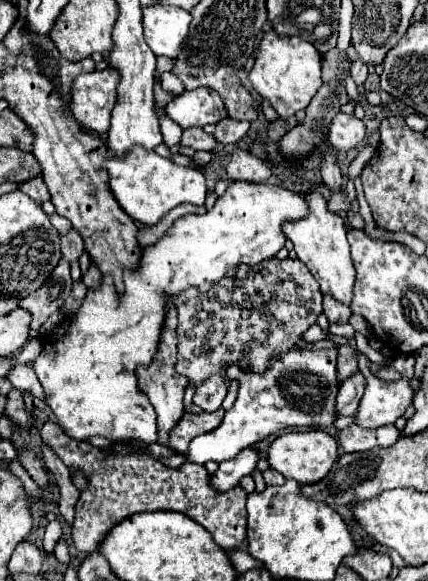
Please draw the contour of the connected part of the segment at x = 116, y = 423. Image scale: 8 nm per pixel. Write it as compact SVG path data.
M232 182L226 192L222 196L218 196L216 204L212 210L208 210L206 214L198 216L198 214L188 214L188 216L182 216L178 220L174 220L174 224L166 230L166 234L142 248L142 258L140 258L140 266L134 268L134 270L124 270L124 292L120 294L116 288L114 288L114 282L108 274L102 274L102 280L100 280L100 286L98 288L90 288L82 306L76 310L76 314L72 314L70 318L66 318L62 324L58 324L58 328L50 334L46 334L42 338L42 352L40 356L36 358L34 362L34 372L38 376L38 382L42 384L44 388L44 394L46 394L46 402L48 406L52 408L54 416L58 418L60 426L64 428L64 432L76 440L86 440L88 436L104 436L108 438L110 442L122 442L122 440L128 440L128 438L140 438L148 444L154 444L156 442L156 412L152 412L152 404L148 404L148 398L140 392L138 388L138 378L136 378L136 368L138 366L148 366L152 364L154 360L154 354L156 354L156 348L158 348L158 342L160 342L160 334L162 334L162 328L164 328L164 318L166 318L166 302L168 300L174 300L182 290L194 286L198 288L200 294L206 294L212 290L212 286L224 278L224 276L232 276L234 270L240 266L240 264L260 264L262 260L268 260L268 258L274 258L282 248L284 248L284 242L286 242L286 236L284 232L280 230L280 224L284 220L300 220L304 218L304 214L308 214L308 208L306 208L306 202L300 194L292 192L292 190L286 190L286 188L280 188L280 186L270 186L270 184L254 184L254 182Z

